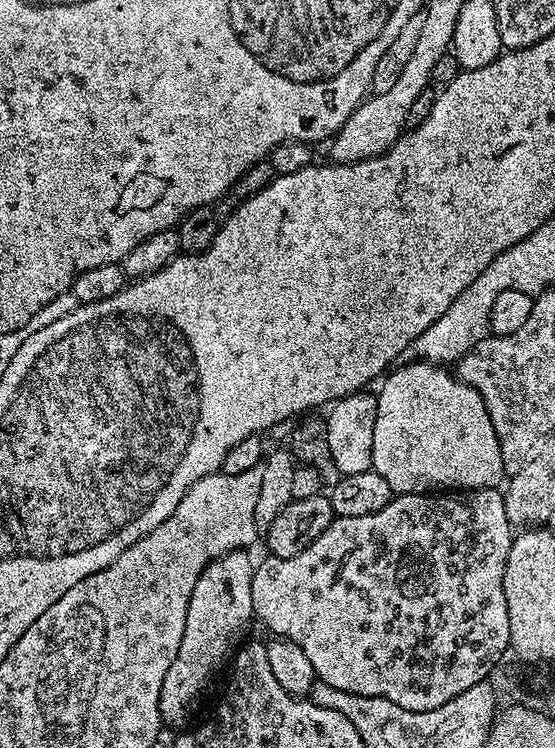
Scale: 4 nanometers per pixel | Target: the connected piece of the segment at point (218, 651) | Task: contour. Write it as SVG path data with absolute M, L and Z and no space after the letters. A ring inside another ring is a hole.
M241 550L212 560L206 566L206 570L202 570L198 582L194 582L194 594L190 594L190 610L186 610L186 630L182 630L182 646L178 646L178 654L162 682L160 718L167 727L169 724L170 727L176 728L175 730L180 730L187 725L184 723L192 716L191 704L207 690L208 683L219 674L220 667L223 664L225 667L231 661L234 649L245 639L244 631L247 630L248 623L253 623L252 570L254 560L251 560L248 555L247 551Z

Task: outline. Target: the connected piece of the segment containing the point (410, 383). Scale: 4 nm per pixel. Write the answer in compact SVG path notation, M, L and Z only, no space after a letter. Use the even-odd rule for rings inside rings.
M427 362L405 365L389 371L379 385L371 471L382 474L396 494L497 487L506 476L504 459L480 395L453 378L447 367Z

